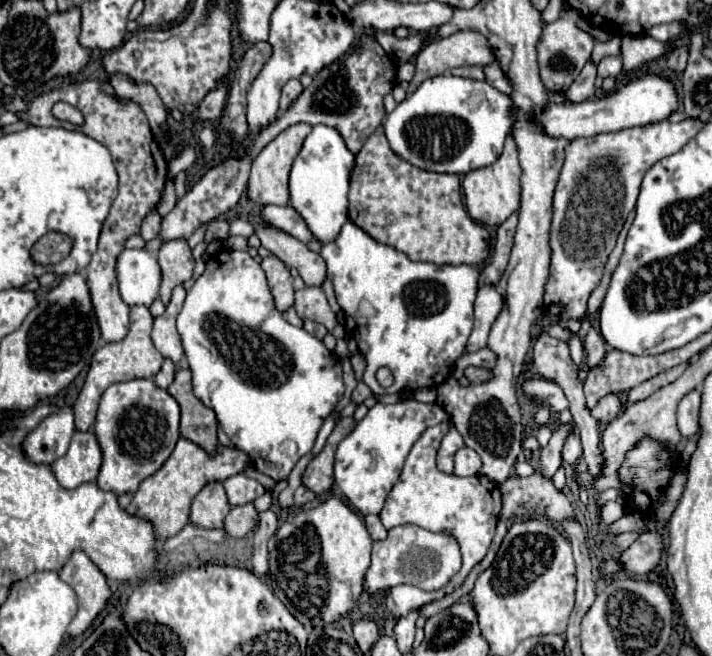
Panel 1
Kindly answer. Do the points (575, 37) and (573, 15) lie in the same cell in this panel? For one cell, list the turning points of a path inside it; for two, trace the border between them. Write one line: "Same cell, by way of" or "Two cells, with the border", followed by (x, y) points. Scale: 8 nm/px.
Same cell, by way of (571, 35)

